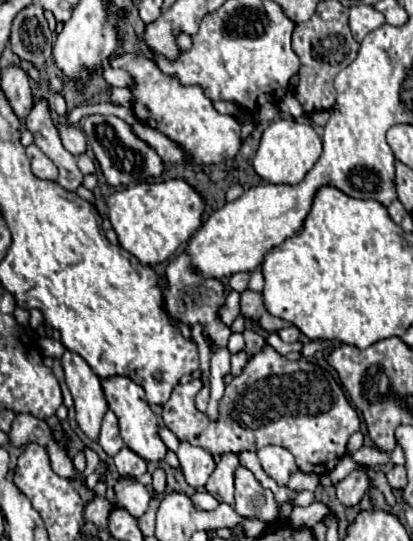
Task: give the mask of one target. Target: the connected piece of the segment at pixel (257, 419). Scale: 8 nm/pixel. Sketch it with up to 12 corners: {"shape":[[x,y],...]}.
{"shape":[[271,345],[227,385],[219,421],[179,383],[163,421],[215,455],[283,445],[327,475],[359,431],[329,371]]}

